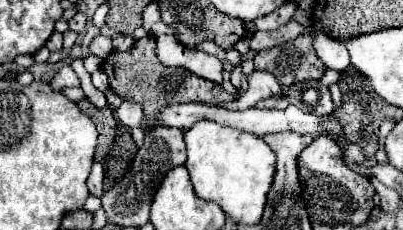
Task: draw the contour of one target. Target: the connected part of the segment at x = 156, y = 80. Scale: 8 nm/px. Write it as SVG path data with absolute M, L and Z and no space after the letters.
M148 35L136 41L129 52L111 52L103 62L103 72L109 76L111 90L121 100L135 100L143 106L143 114L147 118L157 118L159 110L169 104L183 104L183 102L211 102L211 104L225 104L231 102L231 94L223 90L221 84L203 80L189 70L183 68L167 68L159 62L155 52L155 38Z

